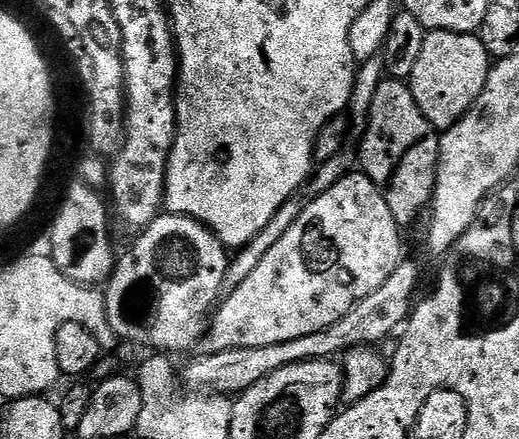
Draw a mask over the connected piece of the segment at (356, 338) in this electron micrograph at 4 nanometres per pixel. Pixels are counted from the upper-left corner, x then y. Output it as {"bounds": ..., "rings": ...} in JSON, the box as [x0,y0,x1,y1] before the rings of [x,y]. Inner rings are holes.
{"bounds":[183,259,421,395],"rings":[[[402,259],[387,275],[383,287],[368,293],[362,301],[356,301],[331,327],[323,331],[315,331],[311,335],[303,335],[299,339],[291,339],[287,343],[271,343],[271,347],[247,347],[246,349],[228,349],[218,353],[202,352],[185,369],[183,381],[190,390],[212,391],[214,394],[240,395],[246,393],[259,379],[271,375],[271,371],[279,371],[279,367],[287,367],[291,363],[329,359],[338,353],[344,354],[352,347],[373,347],[384,337],[396,334],[408,322],[411,310],[415,305],[413,291],[417,280],[421,277],[421,269],[415,262]],[[397,329],[397,330],[396,330]],[[189,384],[189,385],[188,385]]]}

